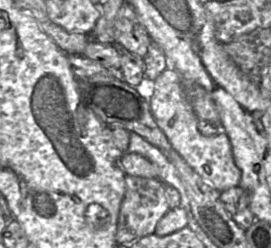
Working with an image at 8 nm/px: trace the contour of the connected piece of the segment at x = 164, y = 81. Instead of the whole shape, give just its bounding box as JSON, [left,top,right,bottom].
[149,69,241,192]

